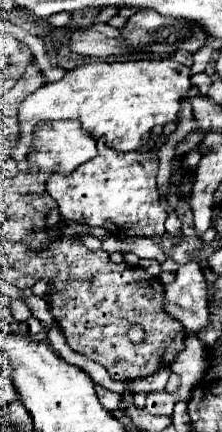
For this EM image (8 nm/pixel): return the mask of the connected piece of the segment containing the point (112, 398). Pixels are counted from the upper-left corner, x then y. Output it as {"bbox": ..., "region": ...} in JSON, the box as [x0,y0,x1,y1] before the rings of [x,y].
{"bbox":[97,387,121,413],"region":[[[97,387],[97,395],[99,395],[99,401],[101,401],[105,411],[115,413],[119,409],[119,403],[121,403],[121,395],[119,393],[113,393],[113,391],[107,391],[103,387]]]}

